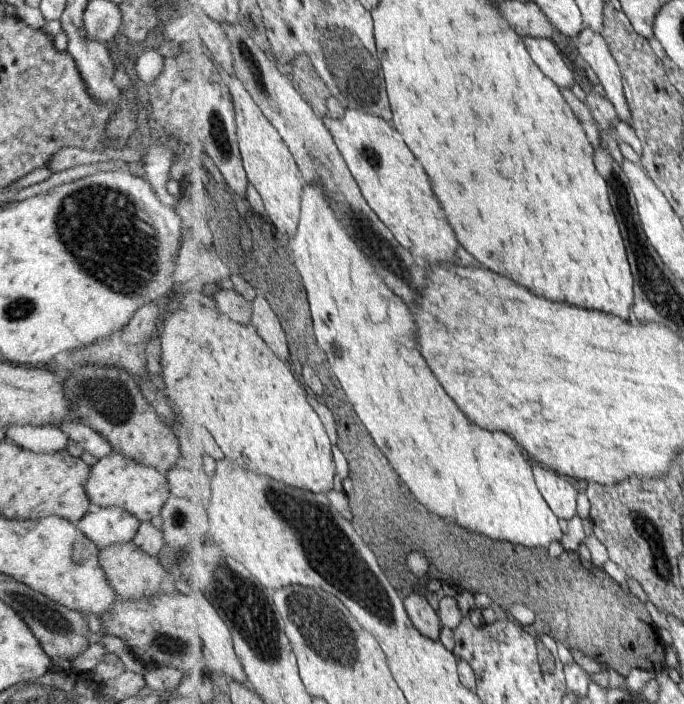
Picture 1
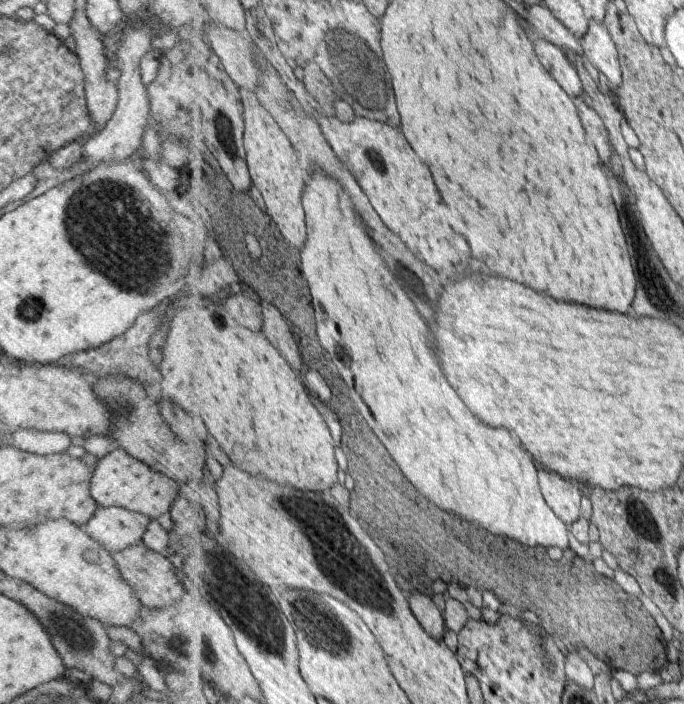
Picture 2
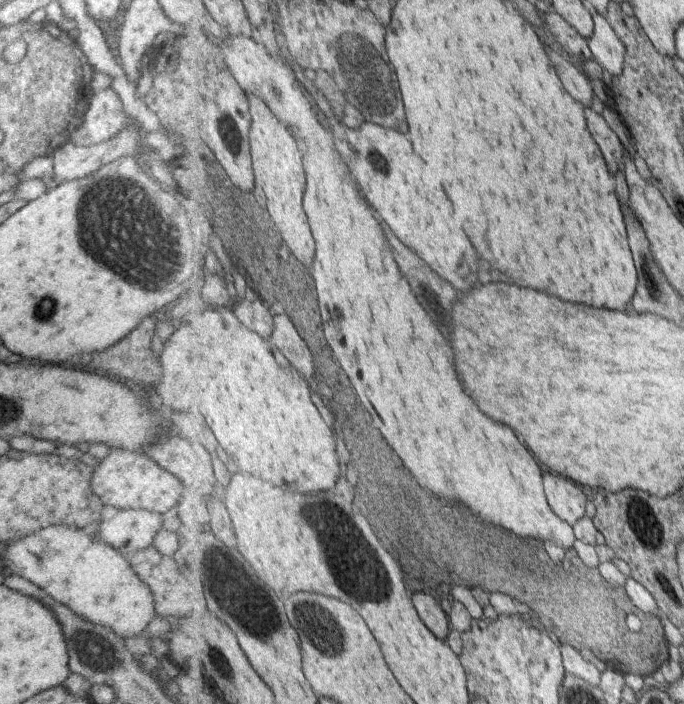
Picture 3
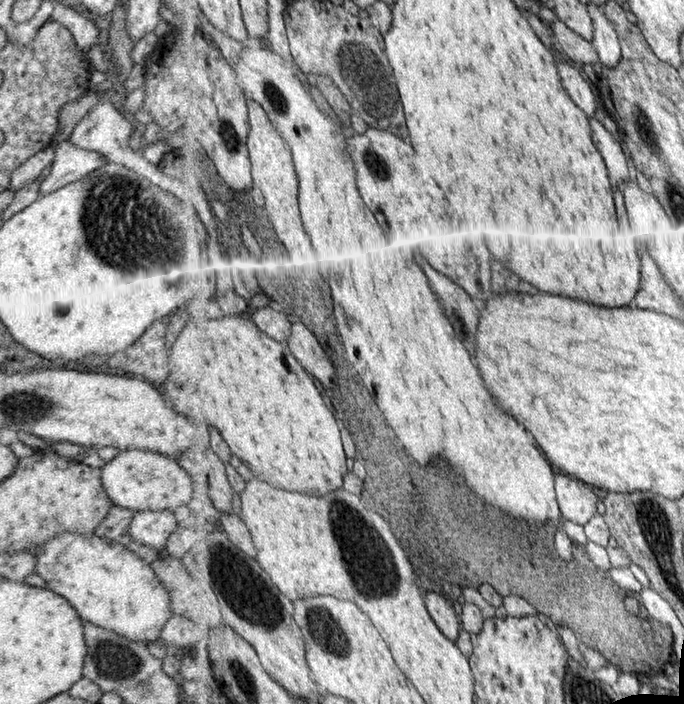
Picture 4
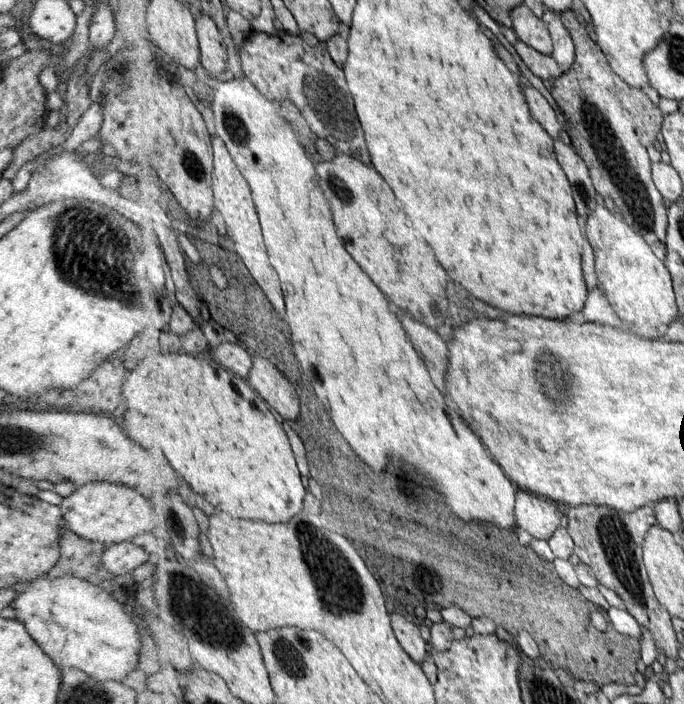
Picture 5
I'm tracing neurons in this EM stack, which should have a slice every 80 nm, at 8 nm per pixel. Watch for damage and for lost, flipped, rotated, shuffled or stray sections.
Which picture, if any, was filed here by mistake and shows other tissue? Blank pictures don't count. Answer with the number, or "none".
none

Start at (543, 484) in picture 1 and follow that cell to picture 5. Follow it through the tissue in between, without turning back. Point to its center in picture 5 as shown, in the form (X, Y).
(537, 516)

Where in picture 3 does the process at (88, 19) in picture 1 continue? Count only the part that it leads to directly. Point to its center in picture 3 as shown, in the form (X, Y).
(102, 0)

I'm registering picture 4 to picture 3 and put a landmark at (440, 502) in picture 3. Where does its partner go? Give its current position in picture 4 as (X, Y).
(447, 502)

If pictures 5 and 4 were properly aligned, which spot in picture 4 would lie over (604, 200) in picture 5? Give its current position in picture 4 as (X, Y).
(646, 190)

